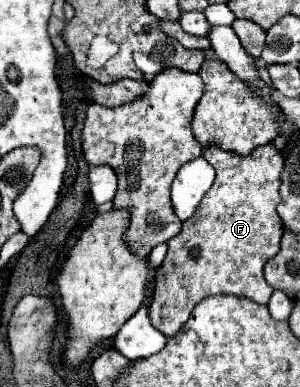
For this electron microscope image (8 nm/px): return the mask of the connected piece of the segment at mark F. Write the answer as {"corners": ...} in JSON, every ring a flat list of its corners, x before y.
{"corners":[[267,143,251,155,239,157,213,145,203,149,203,157,217,173,215,181,193,217,183,221,181,233,169,239,169,251,157,279,159,287,149,305,149,319,165,337,173,337,187,323,195,305,209,295,237,295,267,305,273,293,263,277,263,265,279,251,283,235,283,223,275,211,281,199,281,153]]}

